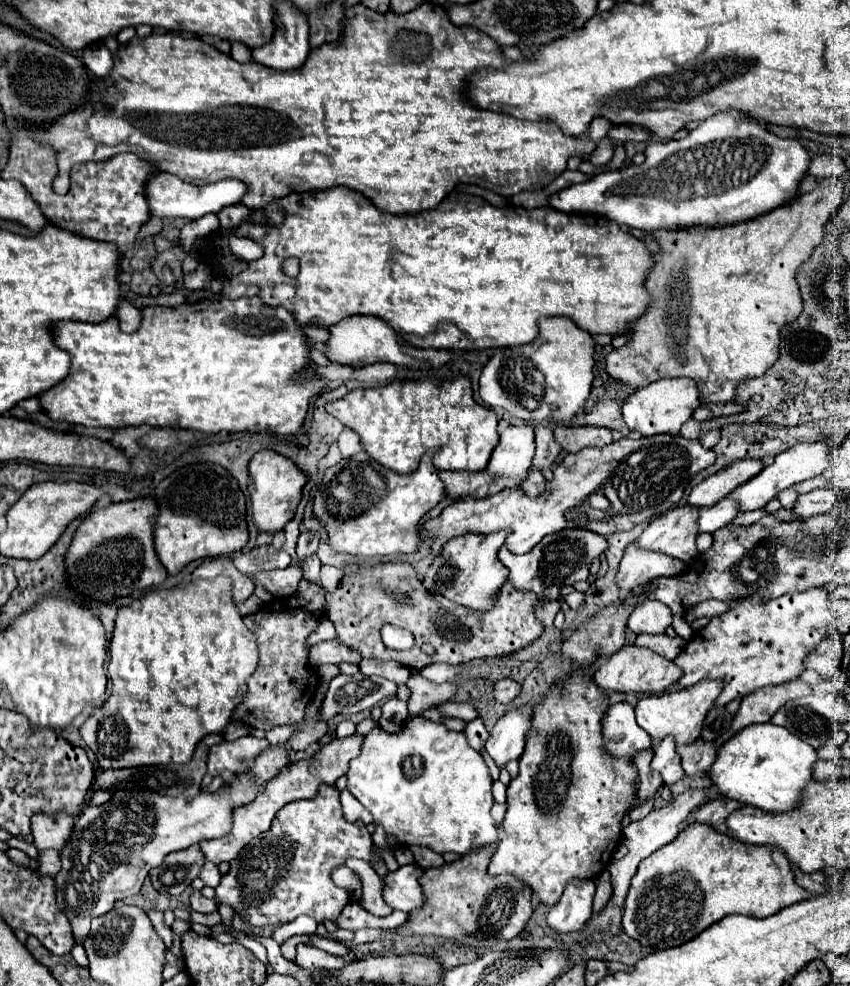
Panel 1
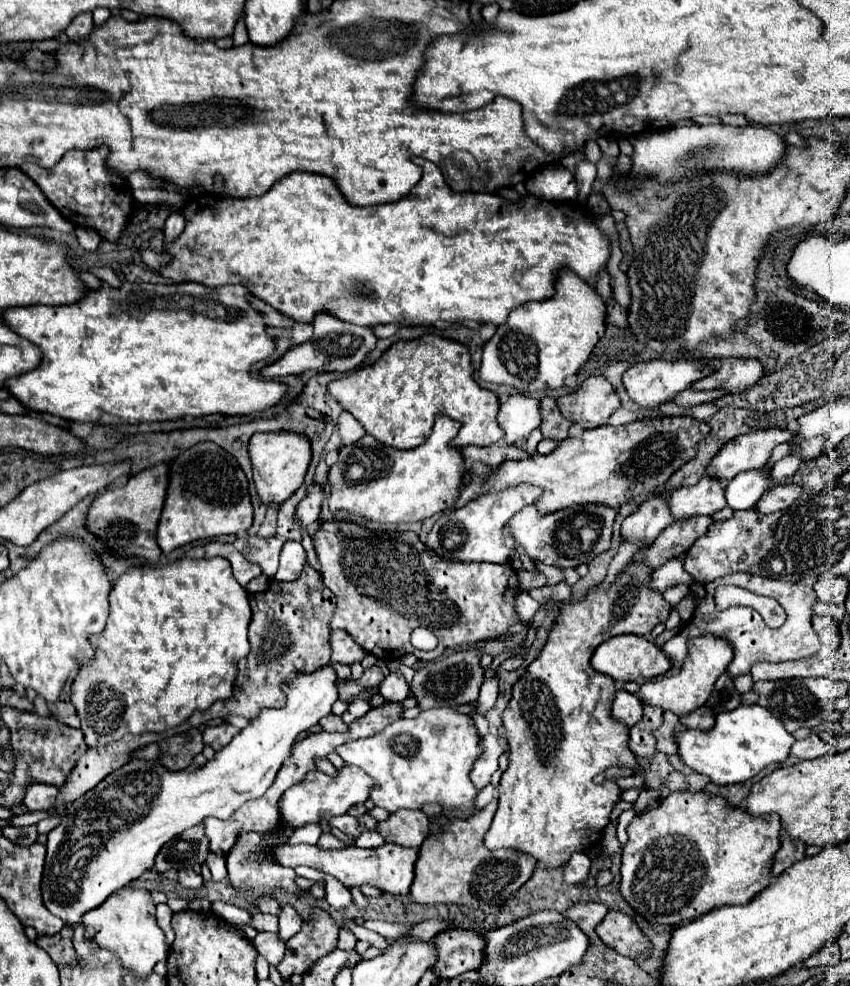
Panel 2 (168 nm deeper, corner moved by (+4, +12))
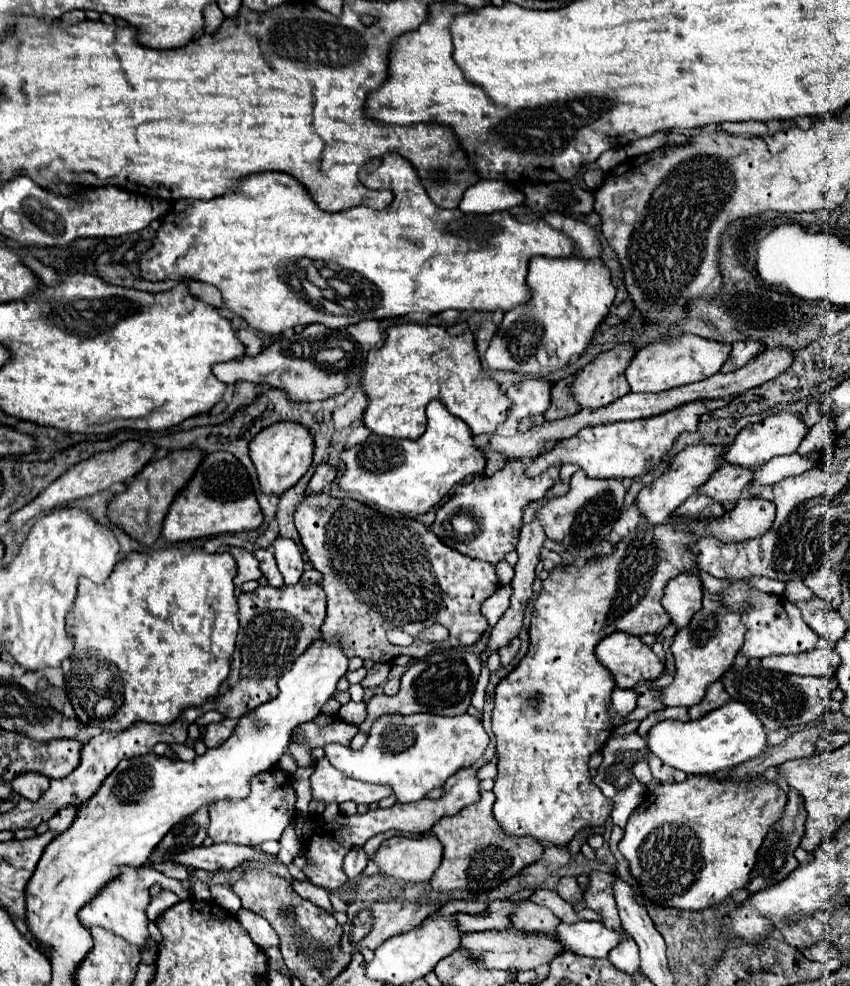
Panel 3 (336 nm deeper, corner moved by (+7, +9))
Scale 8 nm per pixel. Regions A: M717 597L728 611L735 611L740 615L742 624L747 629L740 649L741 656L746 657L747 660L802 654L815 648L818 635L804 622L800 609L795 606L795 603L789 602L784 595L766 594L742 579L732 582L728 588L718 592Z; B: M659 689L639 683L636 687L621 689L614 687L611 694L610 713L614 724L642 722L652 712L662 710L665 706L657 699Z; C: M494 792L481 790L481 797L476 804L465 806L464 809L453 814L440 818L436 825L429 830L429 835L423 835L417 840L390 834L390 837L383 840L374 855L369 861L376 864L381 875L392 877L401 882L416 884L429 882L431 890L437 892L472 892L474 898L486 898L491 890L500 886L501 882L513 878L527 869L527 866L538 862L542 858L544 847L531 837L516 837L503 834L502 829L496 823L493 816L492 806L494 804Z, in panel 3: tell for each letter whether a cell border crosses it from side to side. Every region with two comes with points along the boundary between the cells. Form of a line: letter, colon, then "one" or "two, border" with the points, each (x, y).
A: one
B: two, border (633, 688), (637, 695), (636, 704), (623, 722)
C: two, border (429, 835), (431, 834), (439, 842), (442, 850), (439, 865), (434, 870), (429, 881)

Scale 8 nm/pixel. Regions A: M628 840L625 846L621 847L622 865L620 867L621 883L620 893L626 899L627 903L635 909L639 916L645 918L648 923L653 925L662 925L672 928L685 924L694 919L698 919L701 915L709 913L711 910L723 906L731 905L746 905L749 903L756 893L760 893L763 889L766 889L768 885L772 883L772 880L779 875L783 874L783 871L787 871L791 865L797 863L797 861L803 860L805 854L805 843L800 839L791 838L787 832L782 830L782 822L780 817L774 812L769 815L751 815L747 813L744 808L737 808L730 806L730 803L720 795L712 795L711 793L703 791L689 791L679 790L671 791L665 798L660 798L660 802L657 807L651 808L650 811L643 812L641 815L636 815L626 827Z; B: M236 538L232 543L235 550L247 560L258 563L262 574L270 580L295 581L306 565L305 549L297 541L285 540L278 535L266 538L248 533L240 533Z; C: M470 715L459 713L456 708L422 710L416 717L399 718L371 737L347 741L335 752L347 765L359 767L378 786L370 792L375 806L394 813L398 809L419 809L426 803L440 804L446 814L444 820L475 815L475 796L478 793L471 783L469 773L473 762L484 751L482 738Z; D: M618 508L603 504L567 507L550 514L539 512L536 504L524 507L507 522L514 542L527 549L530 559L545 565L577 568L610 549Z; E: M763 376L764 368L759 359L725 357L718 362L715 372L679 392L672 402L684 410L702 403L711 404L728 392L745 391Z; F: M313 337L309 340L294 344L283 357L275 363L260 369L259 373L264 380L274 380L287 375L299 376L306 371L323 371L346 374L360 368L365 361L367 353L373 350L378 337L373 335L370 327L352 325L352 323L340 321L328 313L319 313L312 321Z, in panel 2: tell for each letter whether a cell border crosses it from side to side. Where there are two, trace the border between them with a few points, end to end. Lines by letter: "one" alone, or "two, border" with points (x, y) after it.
A: two, border (783, 831), (779, 836), (779, 845), (770, 864), (770, 874), (773, 878)
B: two, border (285, 540), (280, 548), (279, 565), (273, 575), (274, 577)
C: one
D: one
E: two, border (691, 387), (695, 389), (721, 387), (727, 392)
F: one

